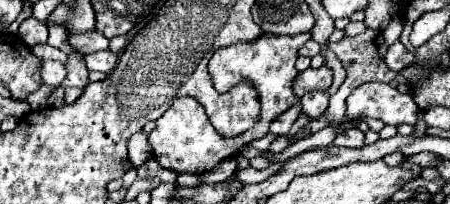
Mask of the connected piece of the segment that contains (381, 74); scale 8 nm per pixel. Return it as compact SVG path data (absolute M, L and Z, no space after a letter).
M367 29L365 33L361 35L355 35L355 37L343 37L341 41L337 43L329 43L329 51L333 51L337 55L337 59L343 63L345 71L347 71L347 77L343 81L343 85L339 87L339 91L331 97L331 103L327 107L327 111L323 113L327 117L327 123L333 125L337 123L339 119L343 119L345 115L345 99L349 97L349 93L367 83L367 81L383 81L383 83L391 83L395 79L395 71L391 71L387 65L385 65L385 51L387 51L387 45L381 37L381 31L375 31L375 29Z

